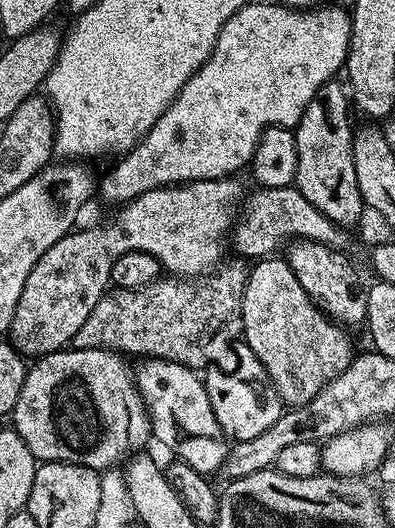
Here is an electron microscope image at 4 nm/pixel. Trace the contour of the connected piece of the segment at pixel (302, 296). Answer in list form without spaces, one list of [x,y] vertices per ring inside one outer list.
[[[261,258],[245,277],[243,326],[247,346],[263,362],[278,394],[286,405],[296,406],[315,398],[331,378],[343,374],[352,362],[355,349],[349,345],[344,327],[334,324],[299,286],[288,259]]]

